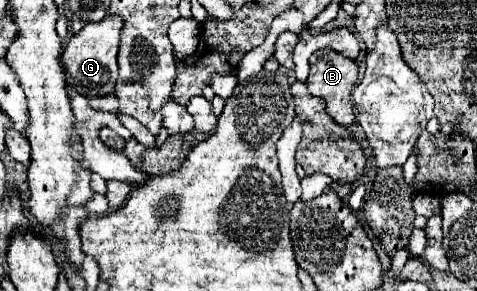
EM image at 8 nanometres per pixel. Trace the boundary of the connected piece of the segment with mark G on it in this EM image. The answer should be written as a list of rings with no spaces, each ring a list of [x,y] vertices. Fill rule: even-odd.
[[[104,17],[98,23],[88,23],[84,29],[70,39],[62,53],[62,65],[64,71],[70,75],[70,83],[76,89],[76,93],[84,97],[104,97],[114,93],[114,83],[118,77],[118,43],[120,43],[120,17]]]

